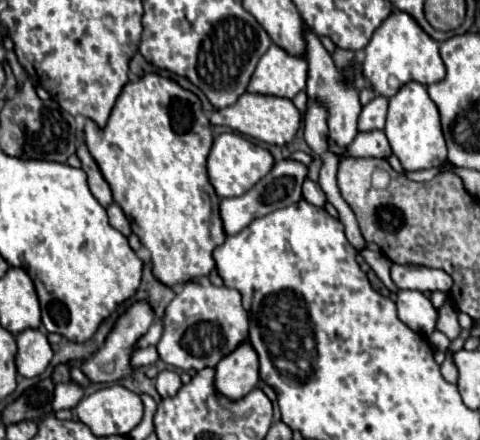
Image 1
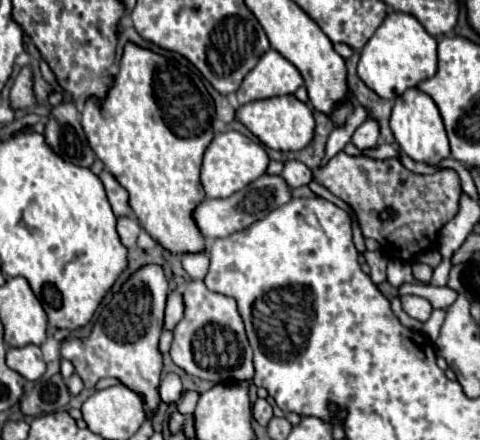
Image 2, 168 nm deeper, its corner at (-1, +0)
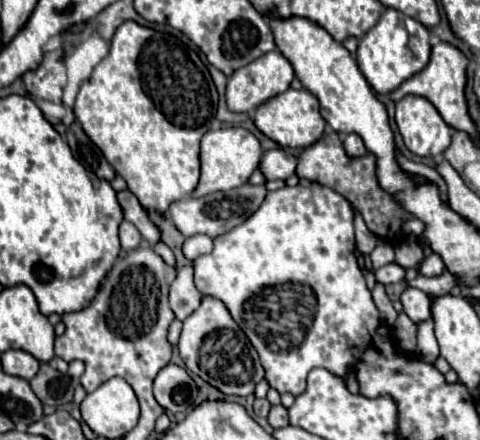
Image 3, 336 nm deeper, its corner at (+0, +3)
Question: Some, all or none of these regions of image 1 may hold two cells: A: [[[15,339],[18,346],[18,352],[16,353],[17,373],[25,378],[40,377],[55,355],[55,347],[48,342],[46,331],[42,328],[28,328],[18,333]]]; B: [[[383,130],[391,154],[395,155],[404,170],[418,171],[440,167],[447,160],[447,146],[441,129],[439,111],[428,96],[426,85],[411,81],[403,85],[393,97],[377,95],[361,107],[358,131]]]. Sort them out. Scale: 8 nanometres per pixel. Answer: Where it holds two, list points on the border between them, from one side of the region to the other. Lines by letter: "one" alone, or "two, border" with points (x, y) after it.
A: one
B: two, border (389, 98), (386, 114), (383, 130)

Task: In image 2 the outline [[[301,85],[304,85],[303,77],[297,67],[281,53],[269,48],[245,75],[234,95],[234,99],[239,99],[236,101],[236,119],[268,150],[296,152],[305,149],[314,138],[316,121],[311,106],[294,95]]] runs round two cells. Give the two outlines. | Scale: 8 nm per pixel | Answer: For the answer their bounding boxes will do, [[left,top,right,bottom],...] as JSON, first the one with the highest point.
[[234,48,304,106],[236,94,316,152]]

